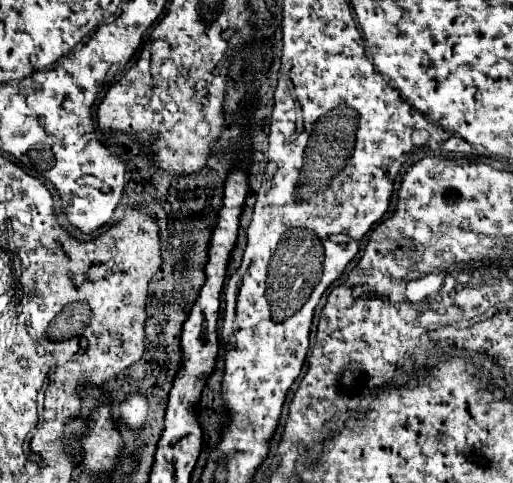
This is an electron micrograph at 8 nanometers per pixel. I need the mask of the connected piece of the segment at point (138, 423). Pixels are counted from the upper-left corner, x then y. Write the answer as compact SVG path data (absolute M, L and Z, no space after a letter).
M130 394L122 404L120 404L120 422L128 424L134 434L140 432L140 428L146 424L146 416L149 404L143 394Z

